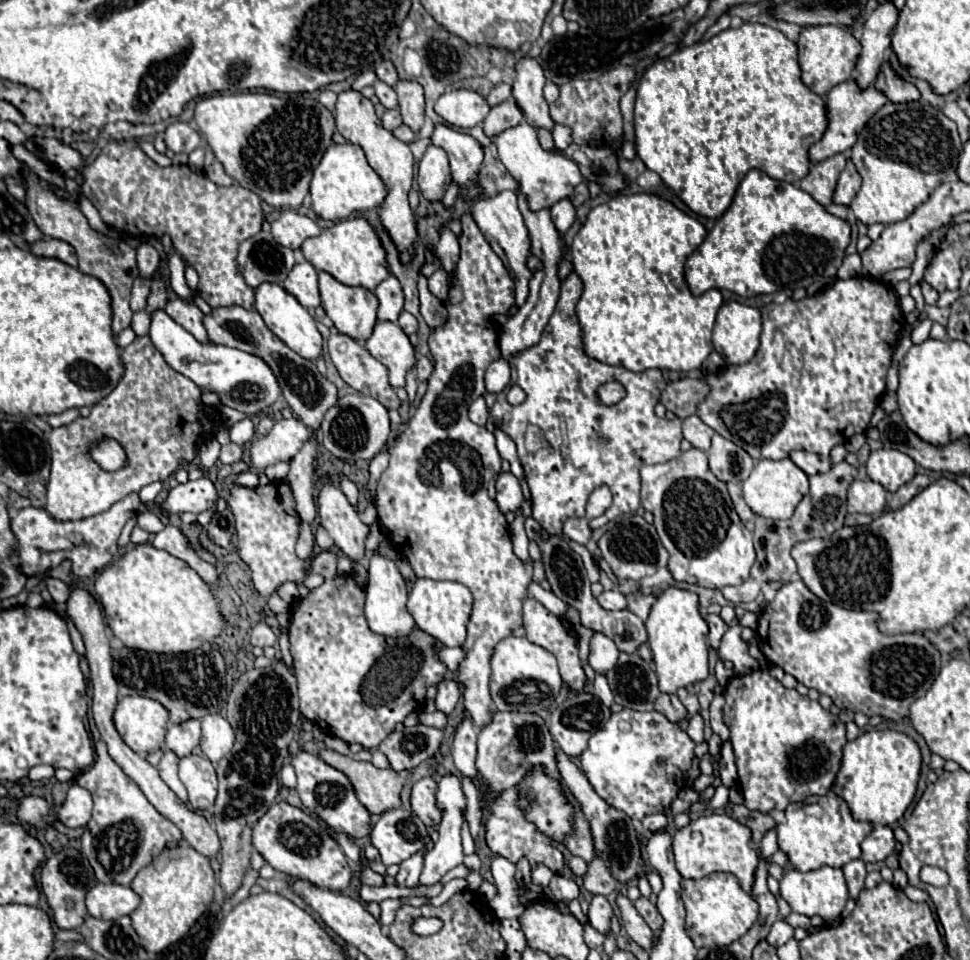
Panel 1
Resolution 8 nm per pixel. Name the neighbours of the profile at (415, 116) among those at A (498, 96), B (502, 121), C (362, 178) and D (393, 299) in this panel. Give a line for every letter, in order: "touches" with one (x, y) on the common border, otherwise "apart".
A: apart
B: apart
C: apart
D: apart

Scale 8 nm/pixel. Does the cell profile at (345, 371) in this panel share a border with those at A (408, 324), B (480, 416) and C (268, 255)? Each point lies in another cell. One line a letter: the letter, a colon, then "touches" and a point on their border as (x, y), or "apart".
A: apart
B: apart
C: apart

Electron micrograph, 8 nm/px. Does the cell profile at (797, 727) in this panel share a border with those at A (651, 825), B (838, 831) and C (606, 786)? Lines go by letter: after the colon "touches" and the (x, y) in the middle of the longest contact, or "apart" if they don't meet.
A: apart
B: touches (804, 800)
C: apart

